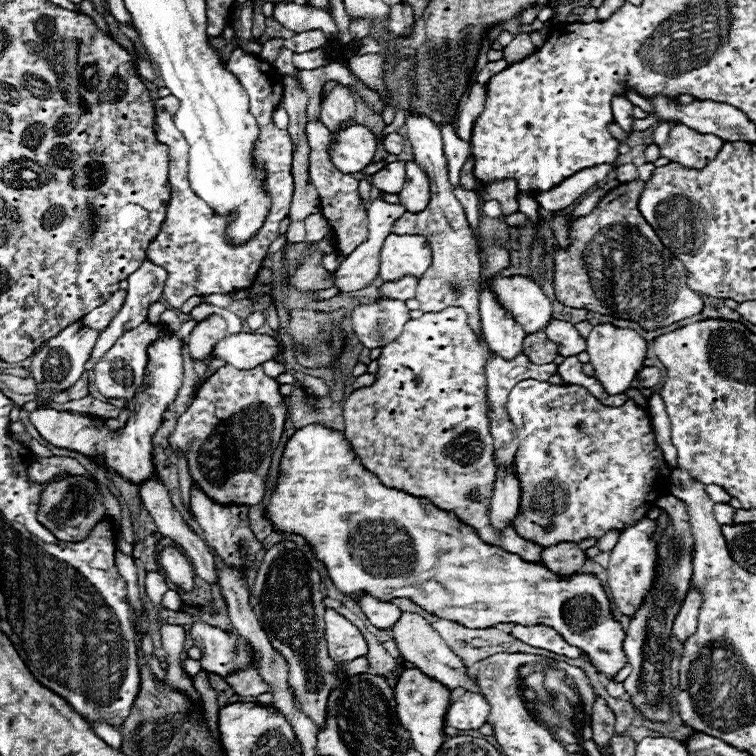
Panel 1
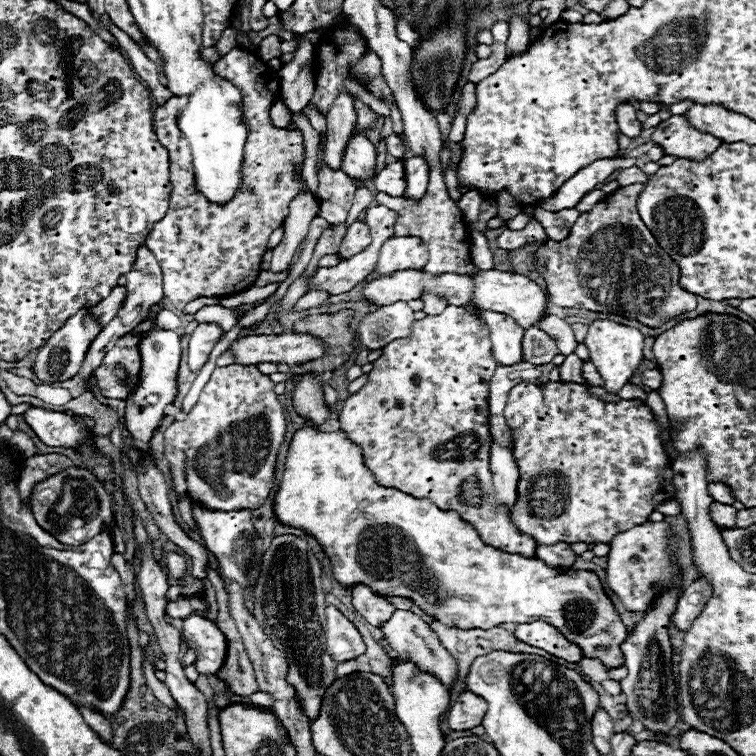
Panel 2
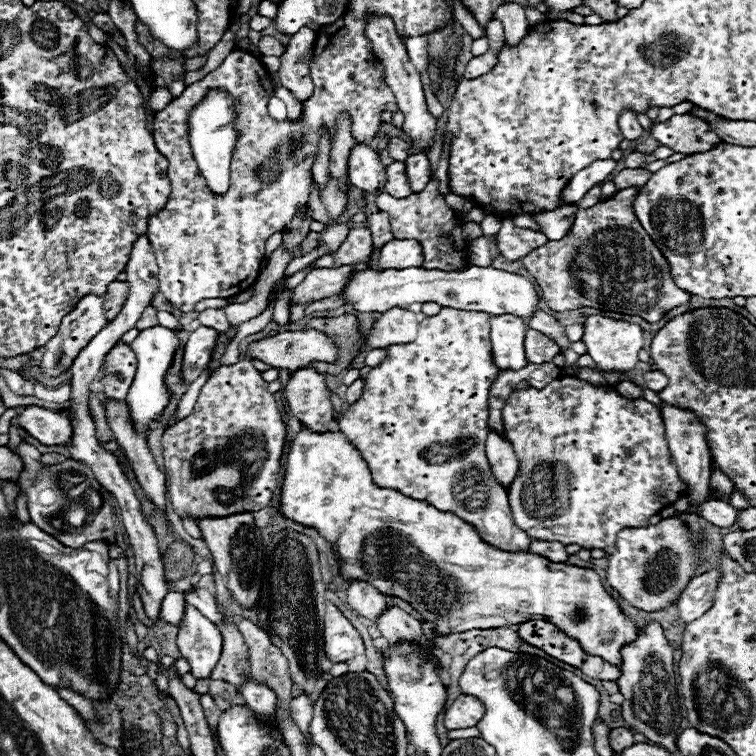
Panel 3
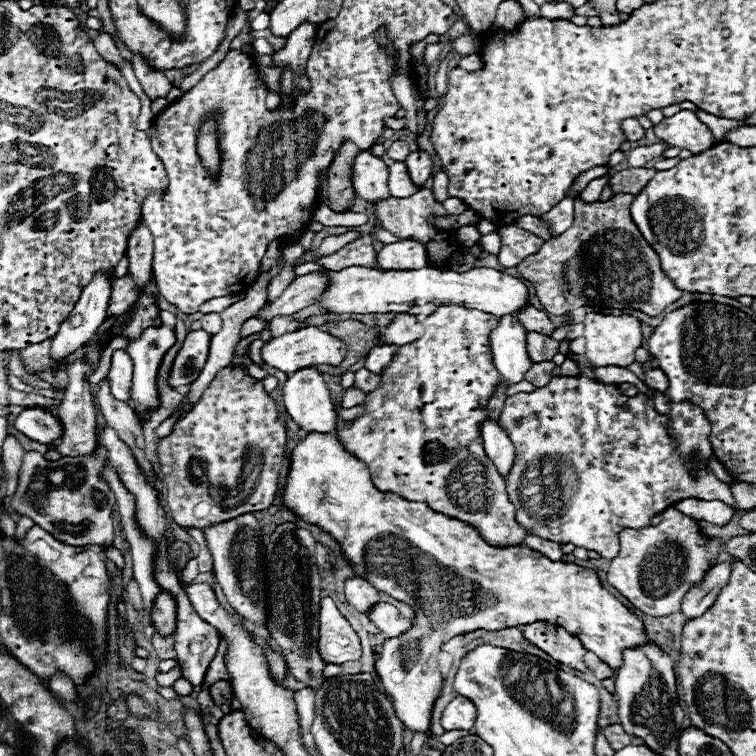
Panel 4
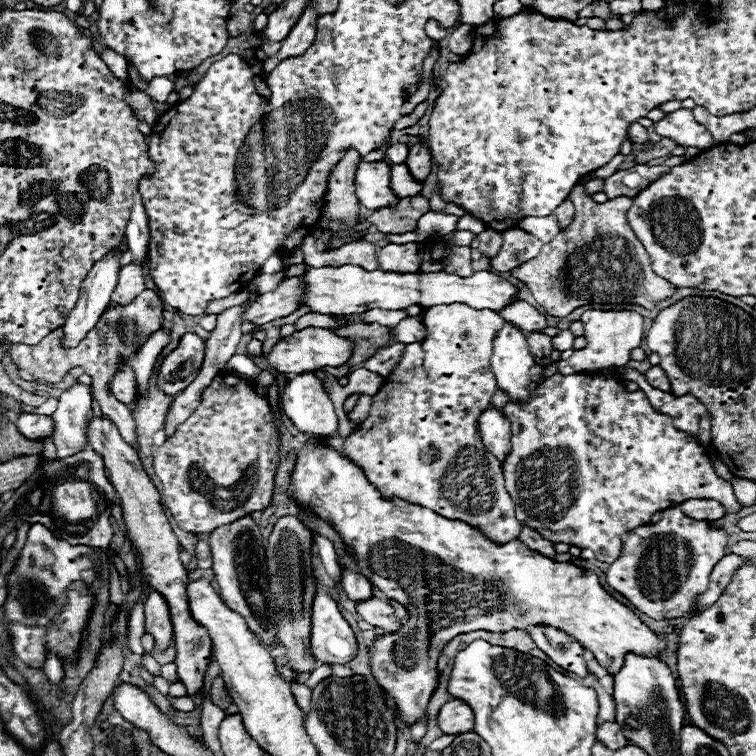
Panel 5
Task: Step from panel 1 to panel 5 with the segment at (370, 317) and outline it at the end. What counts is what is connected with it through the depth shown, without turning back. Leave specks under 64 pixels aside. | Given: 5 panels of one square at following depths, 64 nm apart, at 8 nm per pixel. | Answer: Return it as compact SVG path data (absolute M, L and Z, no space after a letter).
M414 316L402 320L398 326L392 328L394 330L394 336L396 336L396 342L402 342L402 344L412 344L412 342L422 342L426 336L428 336L428 330L426 326L416 320Z

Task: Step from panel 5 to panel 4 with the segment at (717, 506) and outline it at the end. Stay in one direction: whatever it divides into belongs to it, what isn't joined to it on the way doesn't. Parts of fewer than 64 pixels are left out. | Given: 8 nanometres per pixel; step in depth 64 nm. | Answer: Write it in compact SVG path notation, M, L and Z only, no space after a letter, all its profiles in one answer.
M686 498L686 500L680 500L674 508L680 510L684 516L690 516L694 520L706 520L712 524L726 524L734 514L734 510L720 500Z

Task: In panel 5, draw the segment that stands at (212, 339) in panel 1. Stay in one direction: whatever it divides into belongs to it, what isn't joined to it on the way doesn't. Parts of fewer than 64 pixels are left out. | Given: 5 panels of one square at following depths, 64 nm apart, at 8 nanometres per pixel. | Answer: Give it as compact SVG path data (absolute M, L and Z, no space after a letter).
M184 334L176 350L172 350L160 364L158 386L164 394L176 396L200 372L204 360L204 342L196 334Z

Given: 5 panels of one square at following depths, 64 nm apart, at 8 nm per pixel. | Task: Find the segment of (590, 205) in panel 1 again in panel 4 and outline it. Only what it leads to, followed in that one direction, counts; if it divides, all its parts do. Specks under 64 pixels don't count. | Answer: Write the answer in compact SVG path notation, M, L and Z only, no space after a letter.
M602 176L602 178L592 180L592 182L582 190L582 198L584 198L586 202L596 202L606 184L608 184L608 176Z

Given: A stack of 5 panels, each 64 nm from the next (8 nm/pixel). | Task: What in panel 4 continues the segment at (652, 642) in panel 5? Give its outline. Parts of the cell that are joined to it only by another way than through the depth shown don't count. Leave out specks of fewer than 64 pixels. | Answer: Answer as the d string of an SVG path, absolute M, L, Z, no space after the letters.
M314 368L294 372L284 384L282 400L290 418L302 430L310 432L298 442L292 456L292 466L284 488L286 506L302 520L314 522L324 528L324 532L334 536L342 544L344 556L350 560L350 566L360 578L368 580L376 590L414 608L414 626L396 638L384 640L382 648L376 652L374 664L386 694L390 694L394 702L396 716L406 728L428 734L432 704L442 690L442 674L438 670L436 656L440 652L440 646L460 632L474 632L476 628L488 628L490 632L494 632L500 628L524 626L532 622L550 622L576 636L586 650L592 650L614 672L622 666L622 650L638 648L650 642L640 618L632 614L624 604L620 604L600 584L594 570L576 566L572 562L552 562L524 544L506 548L490 546L482 540L474 526L434 512L424 502L410 502L398 494L380 492L378 488L374 488L366 464L348 454L342 448L338 436L316 436L316 432L334 432L338 424L330 392L324 384L322 374L318 374Z

